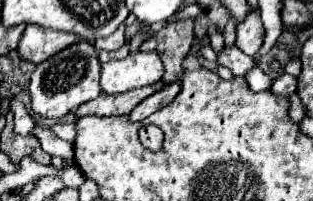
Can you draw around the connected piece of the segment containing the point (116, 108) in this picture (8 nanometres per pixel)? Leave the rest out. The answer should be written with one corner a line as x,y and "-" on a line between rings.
158,82
154,86
144,86
144,88
132,90
132,92
124,92
124,94
100,94
98,98
84,102
78,110
74,110
74,114
76,114
76,118
82,118
82,116
124,116
124,114
130,114
132,108
140,100
144,100
144,96
150,96
160,88
164,88
162,82

